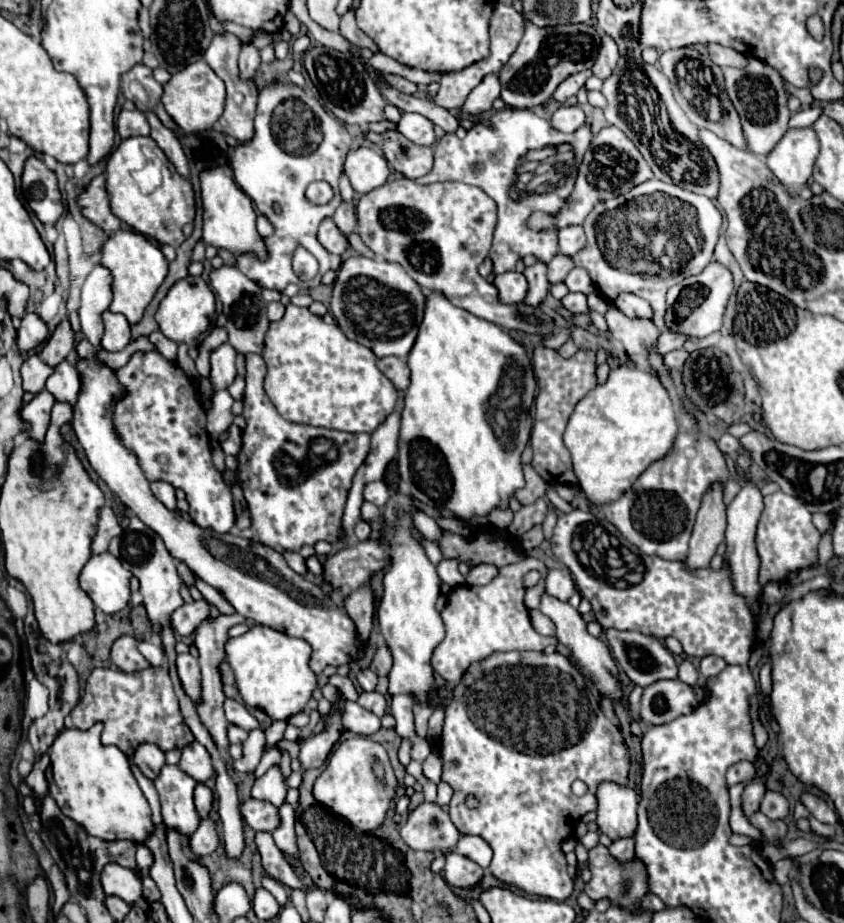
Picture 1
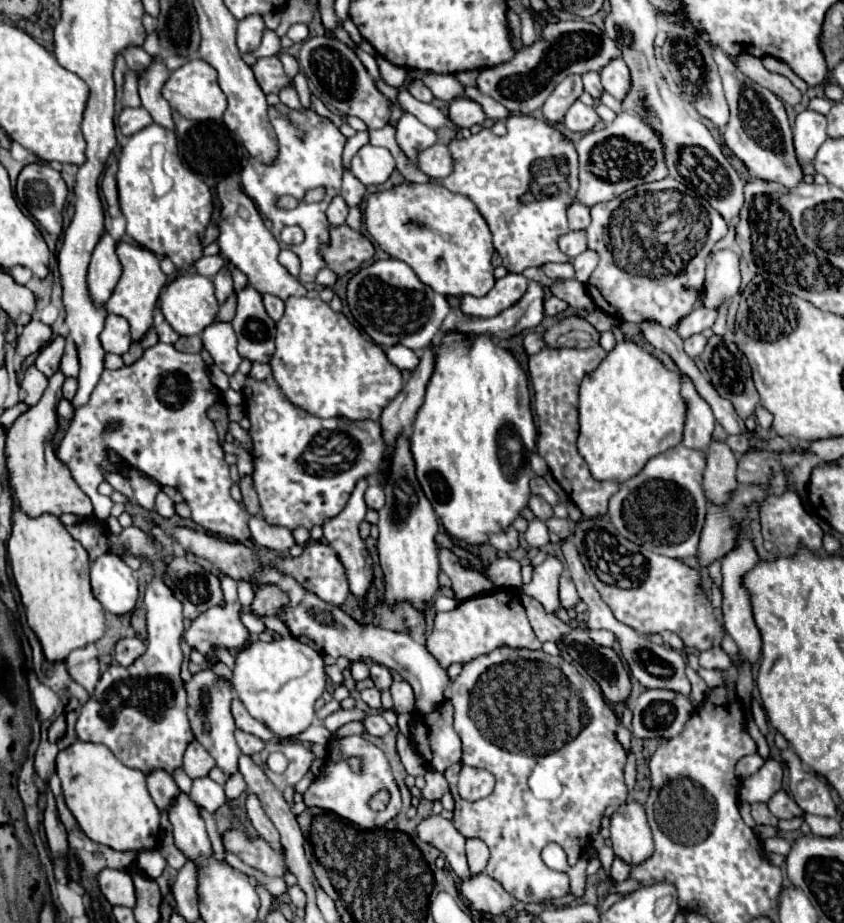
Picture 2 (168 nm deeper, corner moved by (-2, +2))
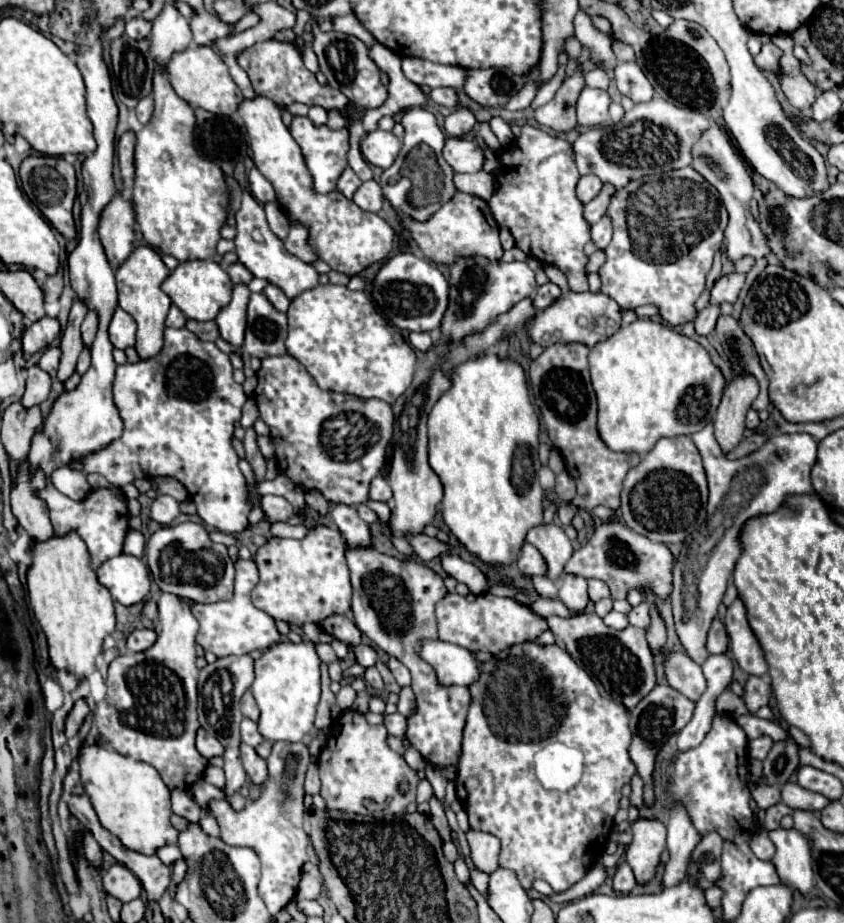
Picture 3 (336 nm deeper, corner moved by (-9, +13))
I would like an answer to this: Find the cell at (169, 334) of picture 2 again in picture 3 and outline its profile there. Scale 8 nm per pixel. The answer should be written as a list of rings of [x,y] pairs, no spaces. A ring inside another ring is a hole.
[[[171,304],[171,310],[169,310],[167,320],[165,320],[165,326],[171,326],[171,328],[183,328],[185,322],[187,322],[185,314],[183,314],[175,304]]]

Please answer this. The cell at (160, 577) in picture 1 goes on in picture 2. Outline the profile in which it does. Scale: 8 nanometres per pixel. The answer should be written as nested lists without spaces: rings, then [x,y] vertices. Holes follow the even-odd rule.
[[[132,525],[122,529],[118,535],[110,533],[108,539],[112,553],[146,559],[154,569],[154,577],[144,593],[144,607],[148,613],[148,649],[132,665],[122,667],[112,663],[102,673],[94,695],[82,707],[76,723],[76,733],[82,741],[104,743],[116,755],[116,759],[120,759],[128,767],[140,769],[142,773],[148,773],[152,769],[164,769],[172,773],[182,765],[182,755],[188,743],[194,739],[186,715],[186,691],[180,679],[180,637],[184,633],[182,603],[164,583],[164,555],[146,531]]]

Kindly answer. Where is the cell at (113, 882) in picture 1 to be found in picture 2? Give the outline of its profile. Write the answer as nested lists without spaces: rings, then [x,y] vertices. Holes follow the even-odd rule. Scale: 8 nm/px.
[[[102,869],[98,883],[100,883],[100,891],[104,893],[104,897],[108,899],[110,905],[134,907],[136,889],[134,889],[134,879],[128,871]]]

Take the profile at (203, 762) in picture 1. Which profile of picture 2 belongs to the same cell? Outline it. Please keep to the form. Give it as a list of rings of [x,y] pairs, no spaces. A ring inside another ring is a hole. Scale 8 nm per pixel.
[[[192,741],[184,753],[184,771],[190,779],[198,779],[198,777],[206,777],[210,773],[210,769],[214,767],[214,759],[212,755],[198,743],[198,741]]]

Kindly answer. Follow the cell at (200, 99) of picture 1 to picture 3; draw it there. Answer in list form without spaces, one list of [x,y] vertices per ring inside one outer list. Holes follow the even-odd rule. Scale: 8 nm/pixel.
[[[197,46],[197,48],[187,48],[181,52],[175,52],[167,64],[167,72],[169,72],[173,90],[183,100],[187,100],[191,106],[203,108],[211,114],[231,116],[237,112],[239,104],[243,102],[241,90],[229,76],[227,64],[221,60],[221,56],[211,46]]]

